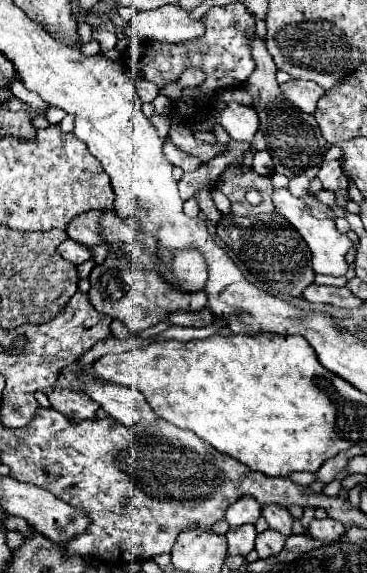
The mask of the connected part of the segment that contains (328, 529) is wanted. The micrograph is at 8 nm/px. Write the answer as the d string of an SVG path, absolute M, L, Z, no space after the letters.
M326 517L322 521L312 519L312 523L310 523L310 535L320 541L334 543L334 541L340 541L344 533L346 533L346 527L338 521L330 521L330 517Z

